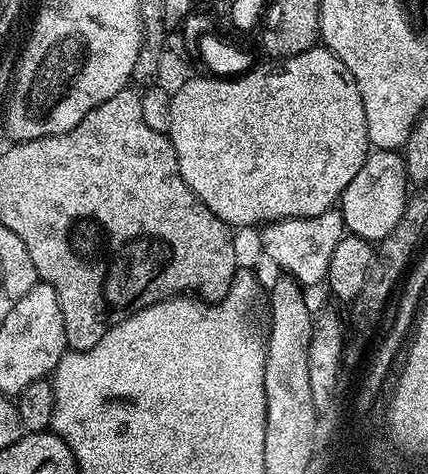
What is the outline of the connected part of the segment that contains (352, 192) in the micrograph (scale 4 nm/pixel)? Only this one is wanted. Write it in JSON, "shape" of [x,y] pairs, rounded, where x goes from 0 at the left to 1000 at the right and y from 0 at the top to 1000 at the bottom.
{"shape":[[[874,314],[855,329],[850,352],[832,361],[822,386],[799,407],[794,439],[799,468],[808,475],[808,492],[881,513],[935,470],[935,454],[944,454],[944,437],[953,422],[953,376],[949,348],[939,342],[937,321],[916,314]]]}

